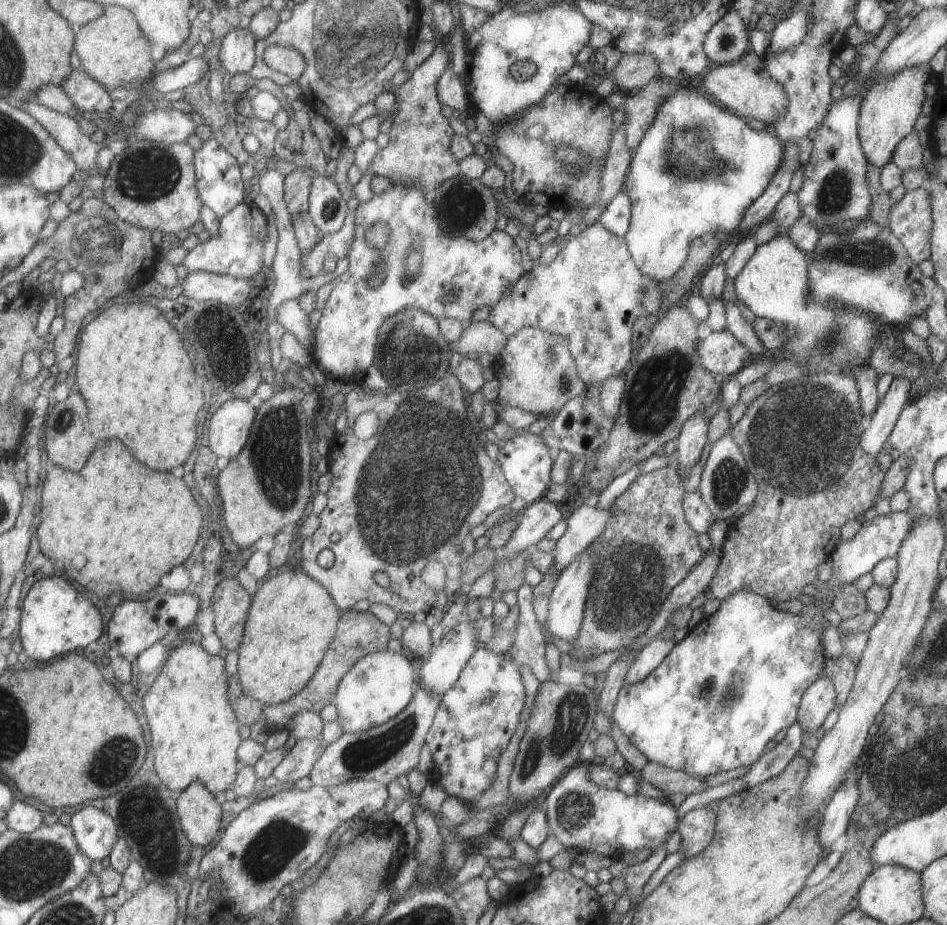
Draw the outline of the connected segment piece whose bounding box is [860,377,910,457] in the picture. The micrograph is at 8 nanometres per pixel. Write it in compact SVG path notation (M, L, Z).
M893 378L869 420L869 427L862 430L860 448L865 454L876 457L881 452L883 443L888 440L891 430L894 429L899 412L910 398L909 390L910 383L907 378Z

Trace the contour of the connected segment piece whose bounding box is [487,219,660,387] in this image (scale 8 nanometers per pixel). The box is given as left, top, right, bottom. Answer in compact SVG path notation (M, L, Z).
M600 220L583 228L576 236L568 237L565 246L549 264L536 264L525 271L520 280L512 284L503 298L491 308L489 321L506 337L520 328L539 328L551 336L561 336L575 362L577 374L586 386L600 384L613 376L624 373L633 360L631 348L631 326L639 317L655 314L660 308L658 284L645 276L635 266L623 237L617 237L603 228Z

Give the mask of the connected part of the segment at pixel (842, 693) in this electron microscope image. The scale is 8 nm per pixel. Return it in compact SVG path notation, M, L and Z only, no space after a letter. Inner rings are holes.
M843 653L837 660L825 659L821 677L827 678L835 690L835 706L843 705L851 691L855 668L853 660Z

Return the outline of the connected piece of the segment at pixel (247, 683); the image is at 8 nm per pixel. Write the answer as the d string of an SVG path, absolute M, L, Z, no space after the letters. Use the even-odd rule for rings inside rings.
M301 569L278 572L268 580L257 583L256 591L250 599L246 631L242 634L242 642L237 650L236 674L242 691L247 696L265 705L276 705L289 700L309 682L335 634L342 612L323 586Z

